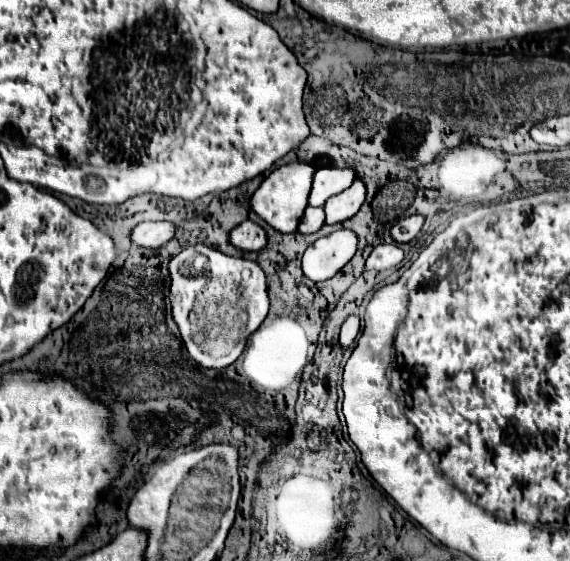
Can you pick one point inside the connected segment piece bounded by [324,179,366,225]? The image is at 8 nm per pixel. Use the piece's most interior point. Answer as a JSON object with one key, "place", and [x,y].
{"place":[344,205]}

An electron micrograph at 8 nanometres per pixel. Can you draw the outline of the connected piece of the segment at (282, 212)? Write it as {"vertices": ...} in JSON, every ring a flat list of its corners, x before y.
{"vertices":[[300,161,274,169,250,197,250,209,278,233,294,233,294,229,298,227,298,217,304,213,308,205,312,175,314,167,310,163,300,163]]}

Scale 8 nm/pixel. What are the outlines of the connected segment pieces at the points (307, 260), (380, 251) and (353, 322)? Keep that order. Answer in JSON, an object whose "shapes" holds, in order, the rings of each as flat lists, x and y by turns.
{"shapes":[[[340,229,314,241,304,257,302,271,310,281,326,281,334,277,356,253,356,235,348,229]],[[376,245,370,257,366,259,364,269,374,269,374,271,386,271,396,267,404,259,404,253,398,245]],[[350,315,350,317,344,321,342,331,340,331,340,339,338,339,338,343,340,343,342,349,348,349,348,347,352,345,352,341,354,341,356,335,358,335,358,329,360,329,360,319,358,319,356,315]]]}

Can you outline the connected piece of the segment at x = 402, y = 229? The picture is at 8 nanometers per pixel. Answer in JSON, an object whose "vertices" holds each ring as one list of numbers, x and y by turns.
{"vertices":[[412,215,412,217,404,217,398,223,394,223,394,227,390,229,390,235,396,243,410,243,418,231,422,229,424,217,422,215]]}

